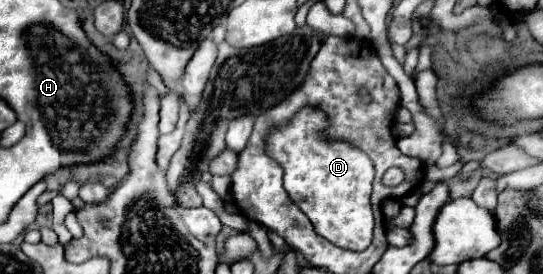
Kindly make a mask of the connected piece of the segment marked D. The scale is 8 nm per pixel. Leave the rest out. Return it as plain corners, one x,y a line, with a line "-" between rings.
304,106
284,128
268,134
266,152
284,168
284,188
314,228
340,248
364,250
372,242
374,228
370,208
374,164
350,142
324,138
324,128
328,128
328,116
320,108

